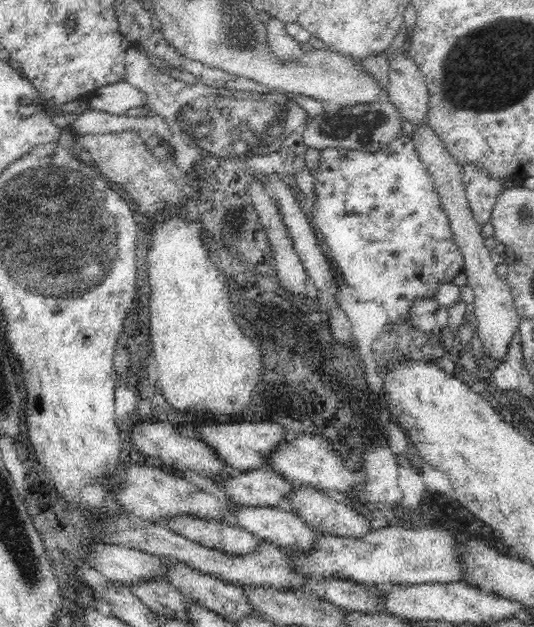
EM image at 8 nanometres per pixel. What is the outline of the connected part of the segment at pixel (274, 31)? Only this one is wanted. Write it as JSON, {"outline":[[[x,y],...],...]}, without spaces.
{"outline":[[[271,17],[266,23],[267,43],[271,46],[273,57],[282,62],[291,62],[303,58],[300,42],[291,38],[284,27],[284,22]]]}

